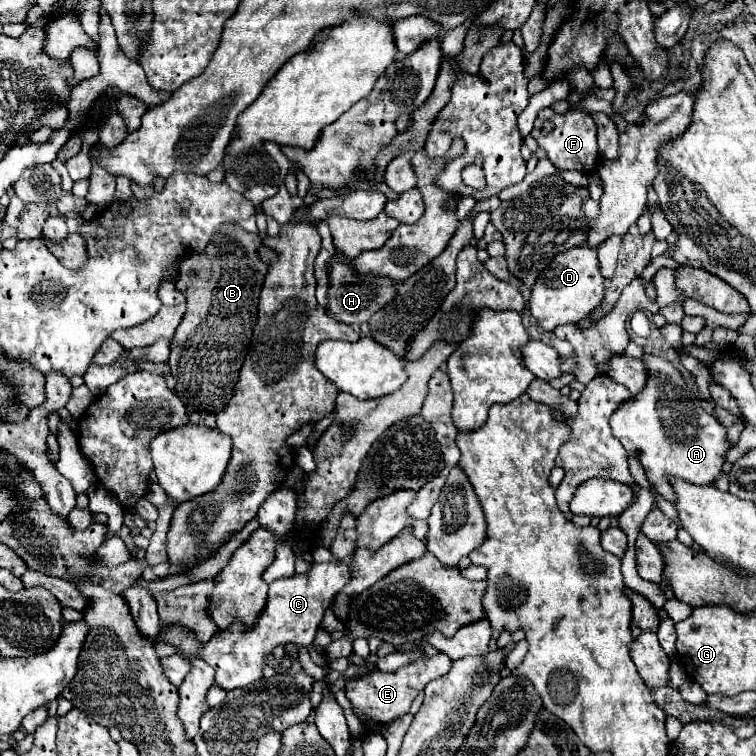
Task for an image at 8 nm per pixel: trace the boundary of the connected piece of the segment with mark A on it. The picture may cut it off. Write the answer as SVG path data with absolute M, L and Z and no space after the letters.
M645 355L643 363L647 369L647 385L615 409L609 425L621 445L643 463L645 473L657 491L667 501L675 503L675 493L665 475L675 475L695 485L713 485L721 475L729 441L725 427L713 415L703 411L699 397L689 389L673 363L657 355Z

